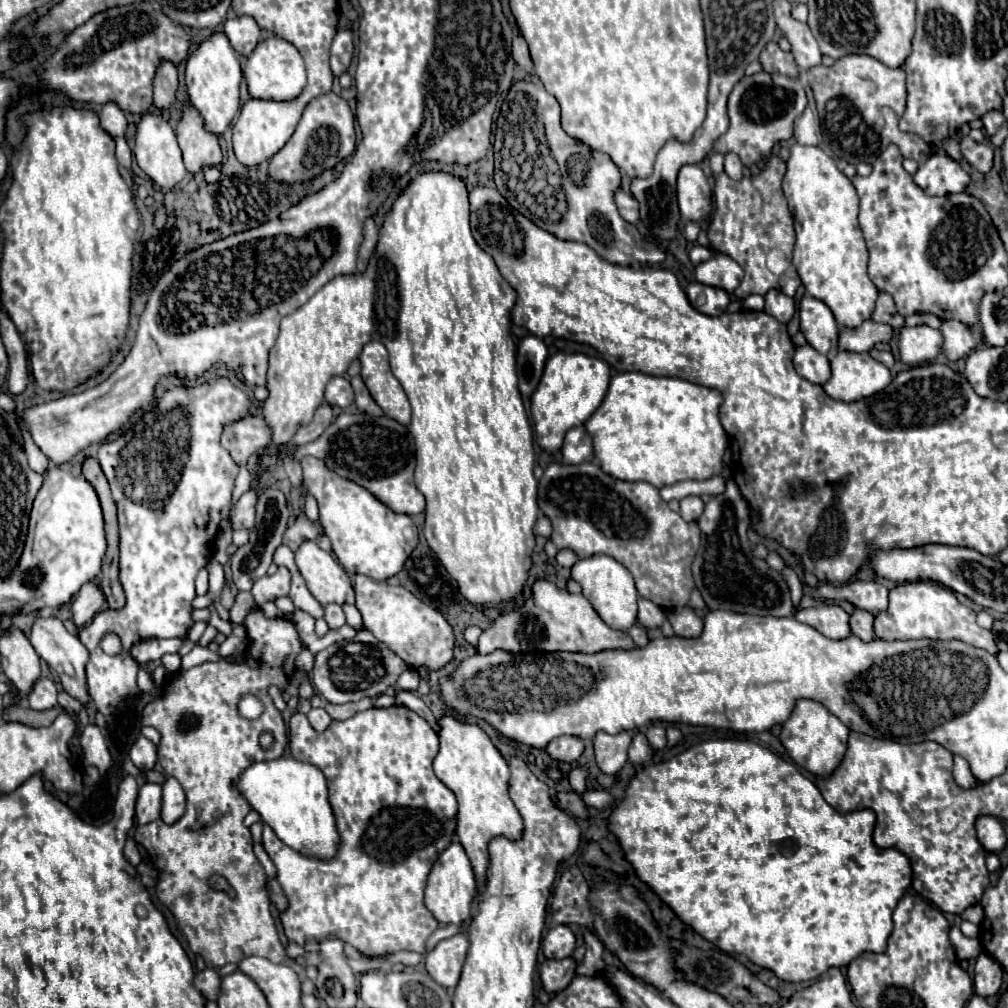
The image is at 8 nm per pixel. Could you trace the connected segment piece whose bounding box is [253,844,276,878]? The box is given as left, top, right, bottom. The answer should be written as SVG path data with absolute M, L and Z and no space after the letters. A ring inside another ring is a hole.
M254 844L253 850L260 864L262 864L266 875L270 878L275 878L276 868L272 860L268 856L267 852L264 850L264 847L262 846L262 844Z

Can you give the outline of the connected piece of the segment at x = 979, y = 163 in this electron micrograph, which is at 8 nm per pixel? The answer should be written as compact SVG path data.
M964 136L960 140L960 150L962 150L964 160L972 168L976 168L978 172L984 174L984 172L988 172L992 168L992 148L990 148L990 144L986 144L986 142L978 144L970 136Z

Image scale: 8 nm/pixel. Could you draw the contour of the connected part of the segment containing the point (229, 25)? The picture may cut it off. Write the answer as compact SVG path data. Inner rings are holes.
M250 16L226 20L224 32L226 32L232 48L242 56L250 56L260 40L260 28L258 28L256 20Z

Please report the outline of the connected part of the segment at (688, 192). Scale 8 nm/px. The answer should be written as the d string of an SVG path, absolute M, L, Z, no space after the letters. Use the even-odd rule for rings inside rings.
M686 164L678 172L676 182L680 214L686 220L706 220L712 212L712 190L698 164Z

